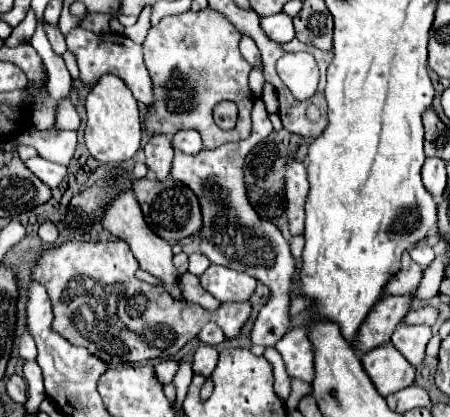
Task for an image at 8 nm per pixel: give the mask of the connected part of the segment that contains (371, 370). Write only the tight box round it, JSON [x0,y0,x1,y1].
[361,344,415,396]

